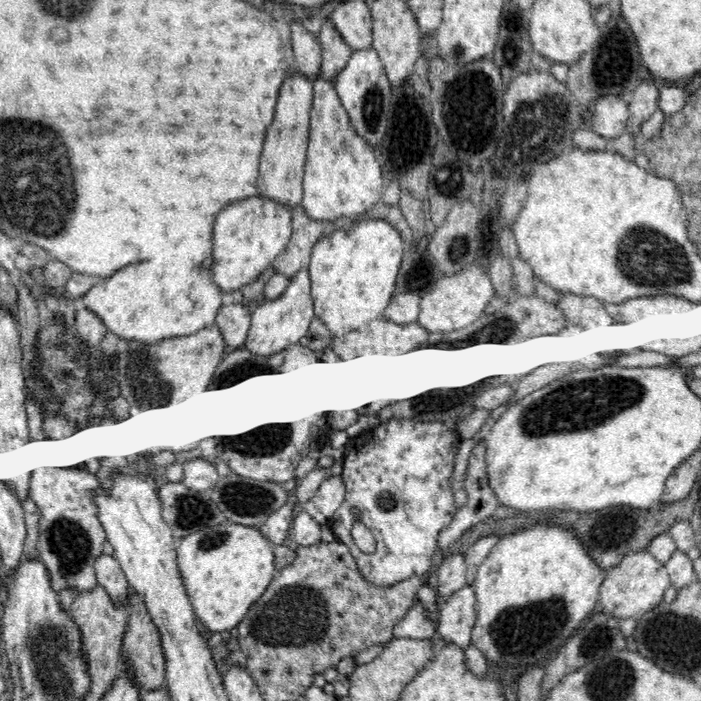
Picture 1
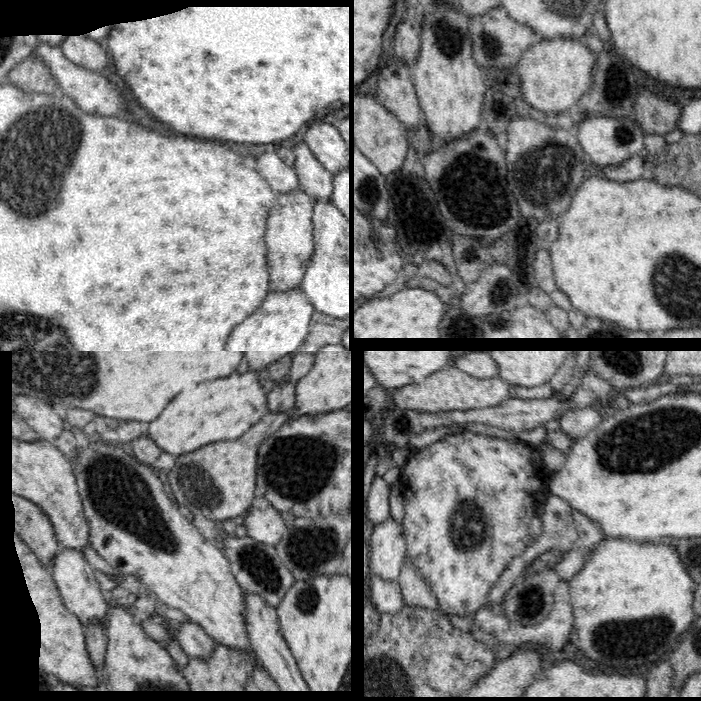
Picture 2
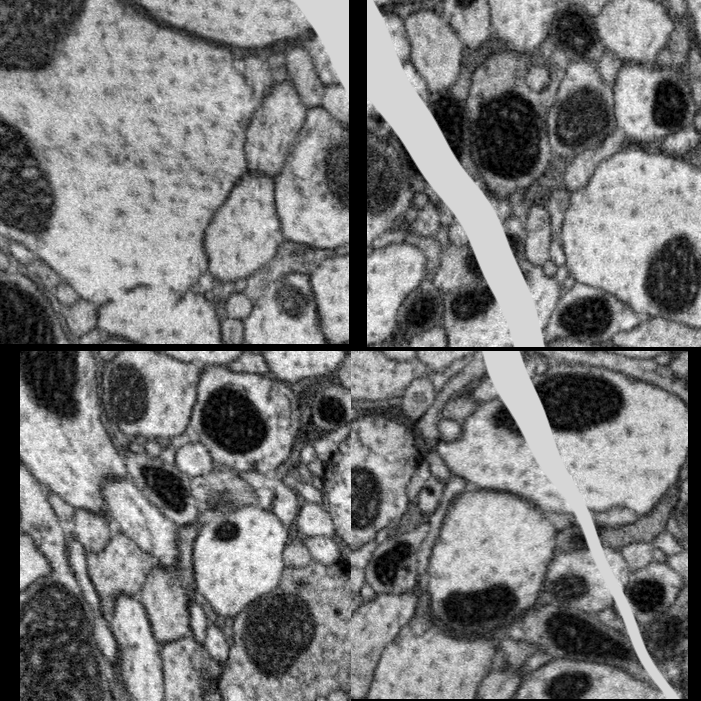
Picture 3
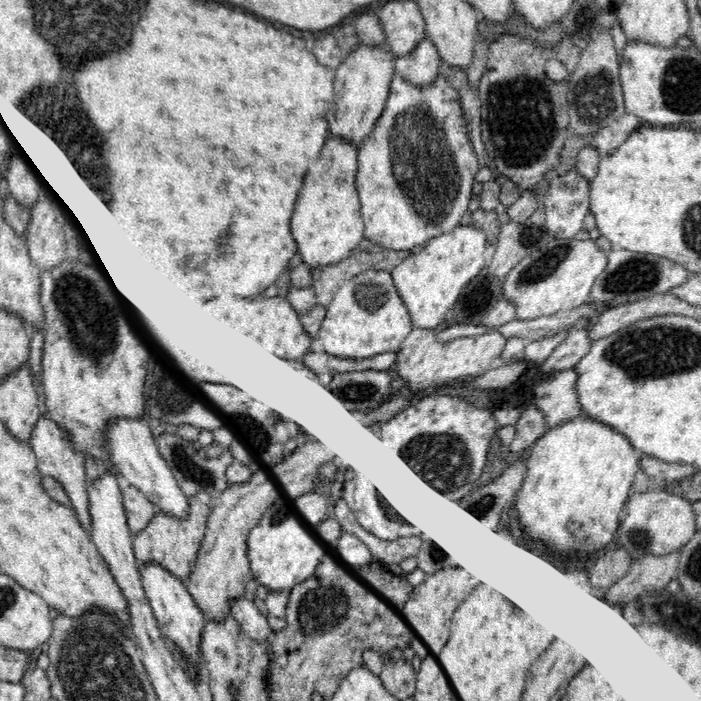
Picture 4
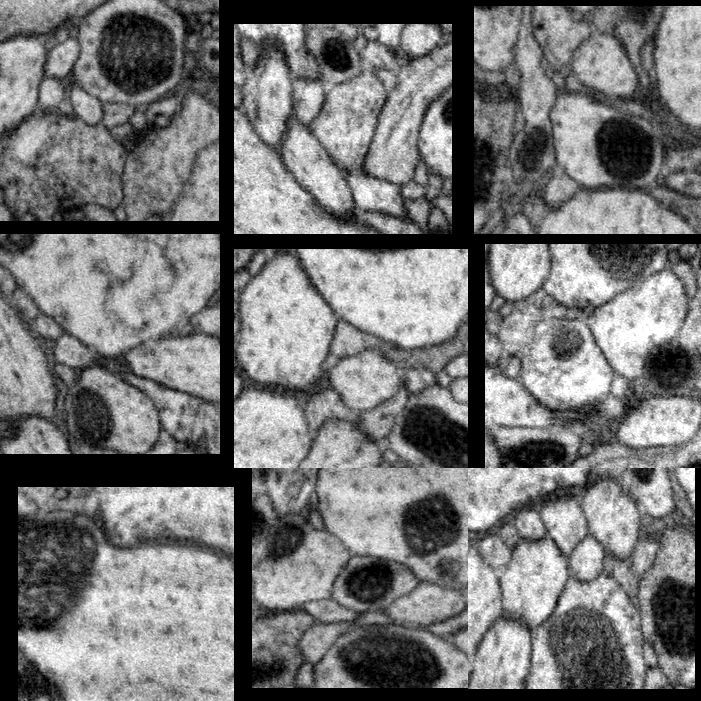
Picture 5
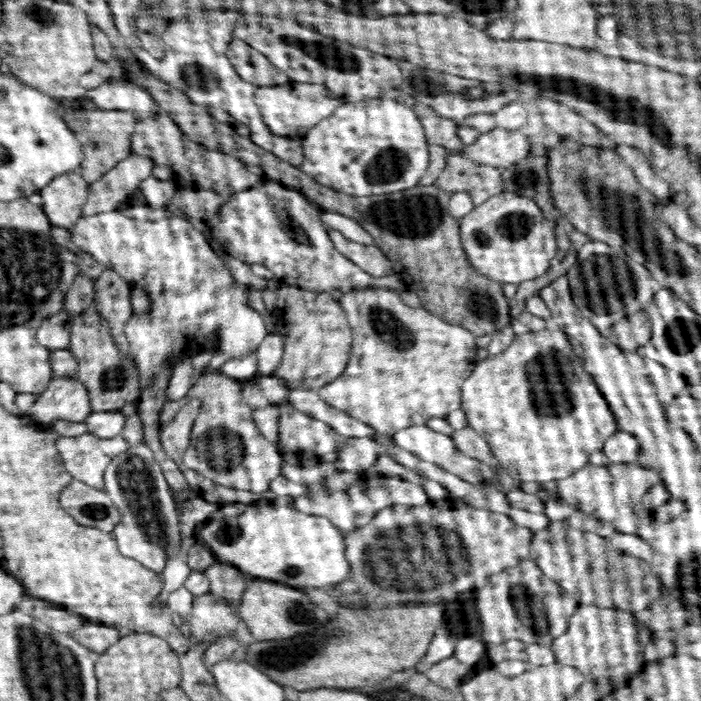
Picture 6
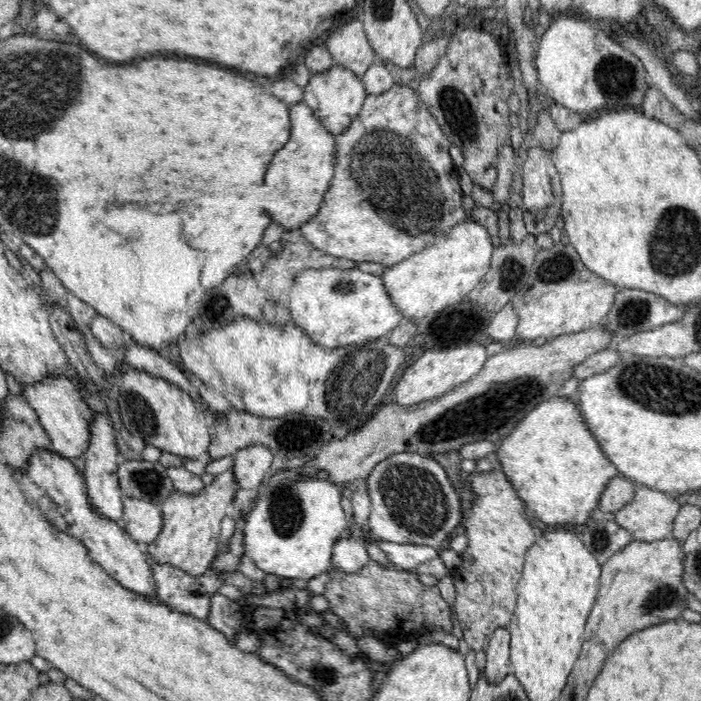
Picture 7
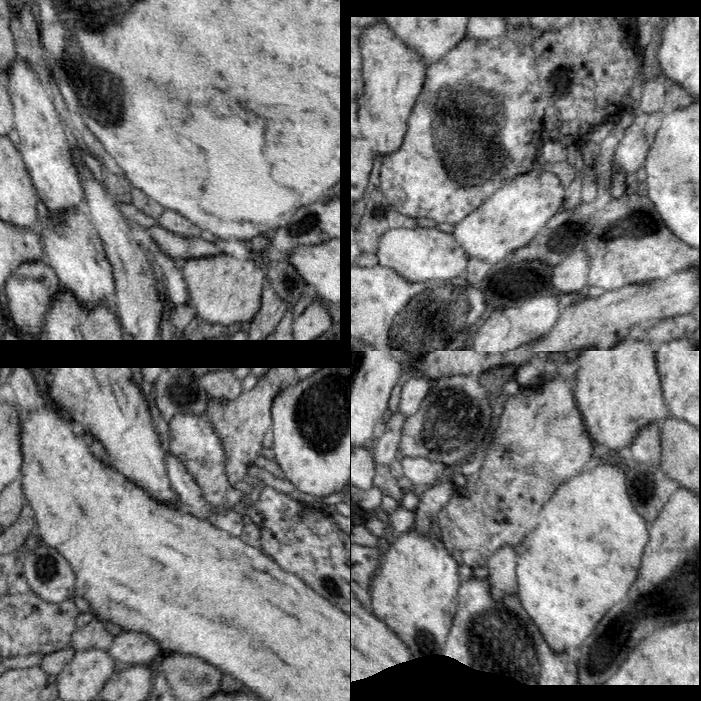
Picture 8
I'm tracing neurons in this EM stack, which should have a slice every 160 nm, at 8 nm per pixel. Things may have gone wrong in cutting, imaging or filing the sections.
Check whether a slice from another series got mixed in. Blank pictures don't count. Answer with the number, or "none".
6

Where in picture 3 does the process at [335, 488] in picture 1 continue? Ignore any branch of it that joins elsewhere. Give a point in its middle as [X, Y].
[313, 521]

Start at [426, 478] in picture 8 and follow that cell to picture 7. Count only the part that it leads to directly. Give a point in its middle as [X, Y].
[403, 557]

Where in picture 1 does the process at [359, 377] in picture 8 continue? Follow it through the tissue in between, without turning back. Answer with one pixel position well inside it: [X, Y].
[227, 564]

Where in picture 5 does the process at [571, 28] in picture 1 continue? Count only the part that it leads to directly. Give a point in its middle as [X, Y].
[601, 63]

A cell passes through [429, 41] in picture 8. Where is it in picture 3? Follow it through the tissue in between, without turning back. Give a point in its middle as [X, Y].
[270, 138]

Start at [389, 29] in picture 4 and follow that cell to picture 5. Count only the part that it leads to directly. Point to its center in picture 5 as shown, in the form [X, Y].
[563, 519]

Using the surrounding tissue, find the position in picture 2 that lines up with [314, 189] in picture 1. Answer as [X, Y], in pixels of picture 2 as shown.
[316, 297]

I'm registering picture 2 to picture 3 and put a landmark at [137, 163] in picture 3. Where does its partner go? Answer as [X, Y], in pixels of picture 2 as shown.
[164, 293]

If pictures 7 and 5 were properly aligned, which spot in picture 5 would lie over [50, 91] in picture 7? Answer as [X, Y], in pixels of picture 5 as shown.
[62, 589]

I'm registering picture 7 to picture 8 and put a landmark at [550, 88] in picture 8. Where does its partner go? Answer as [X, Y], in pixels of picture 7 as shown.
[457, 119]

